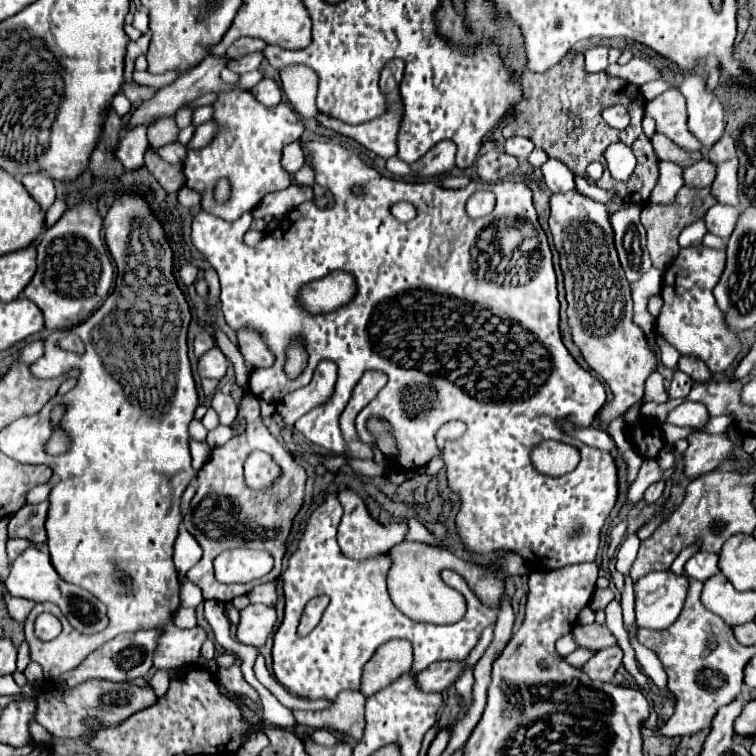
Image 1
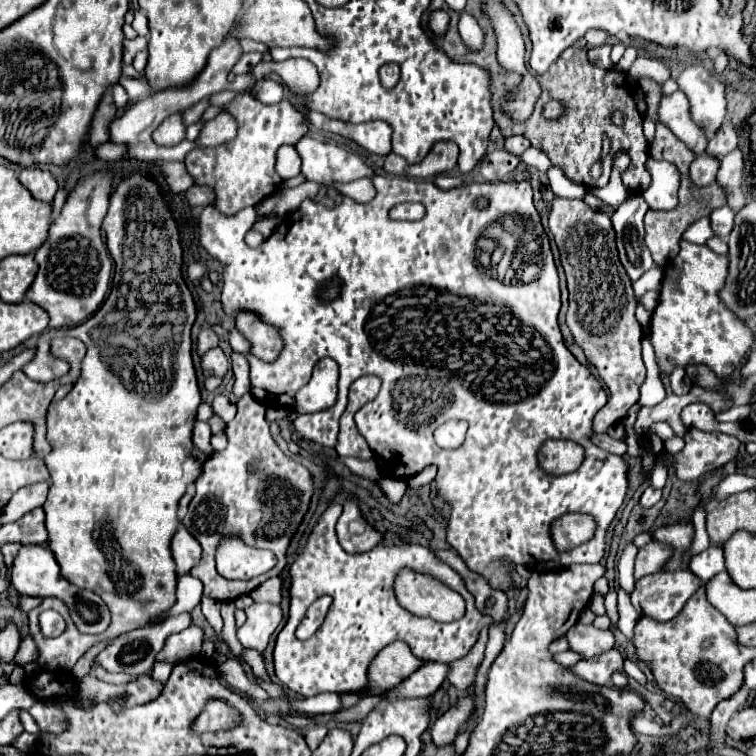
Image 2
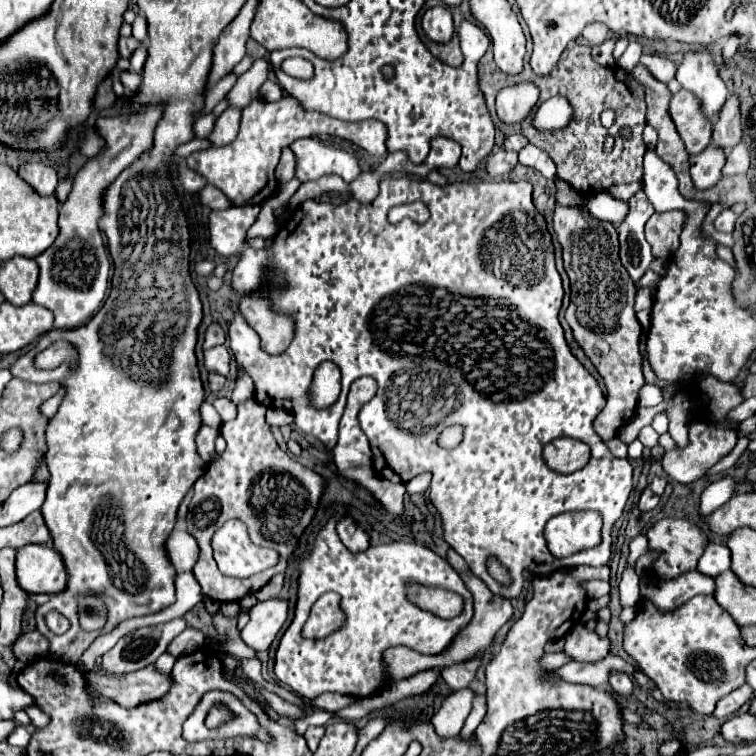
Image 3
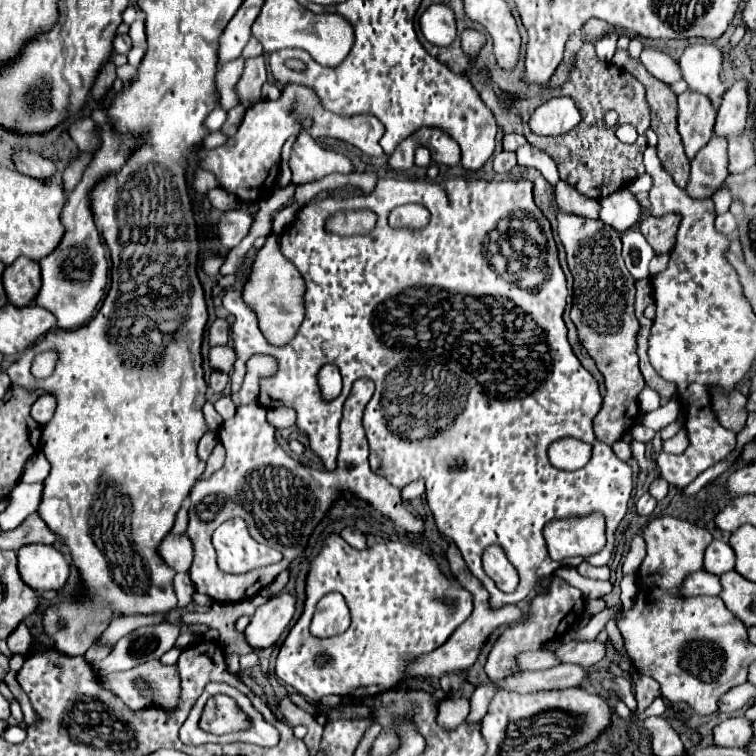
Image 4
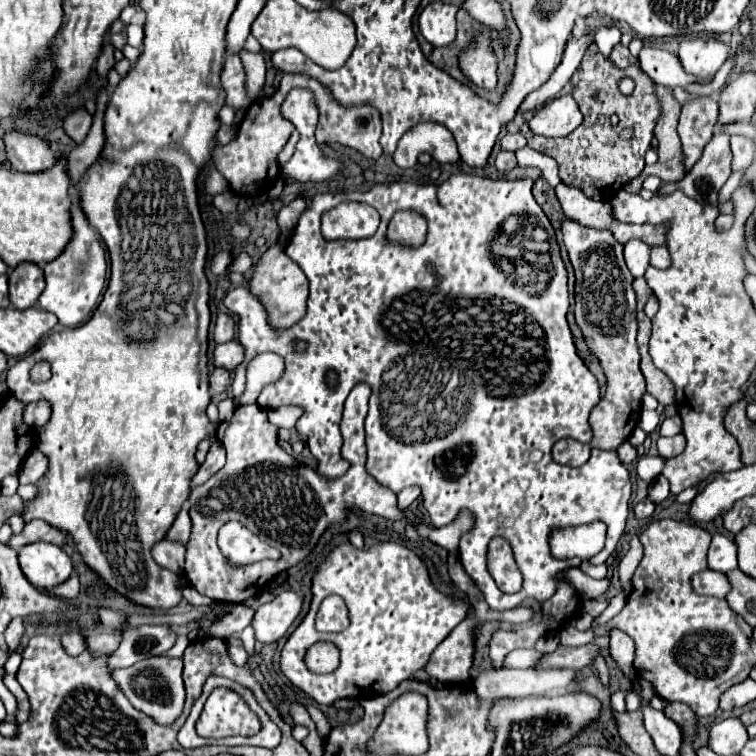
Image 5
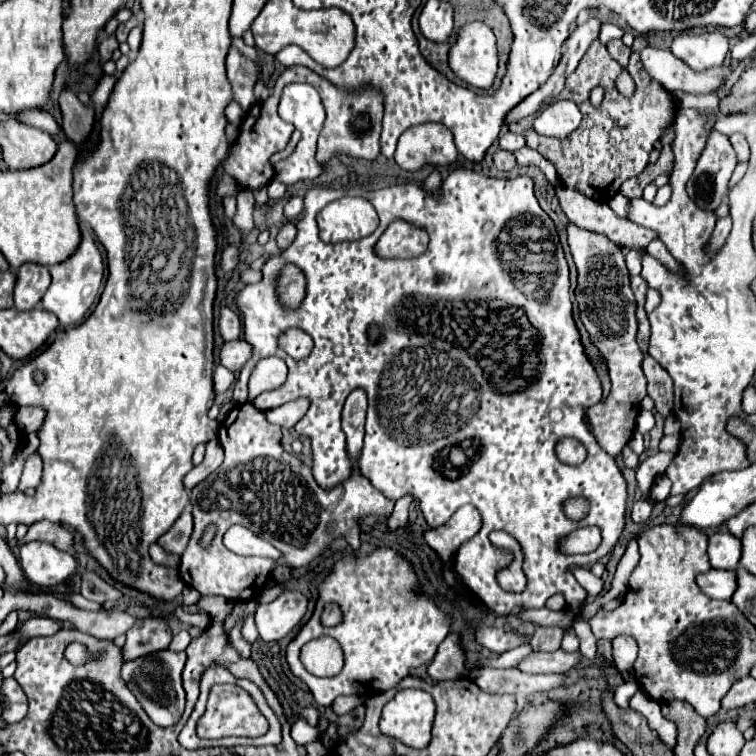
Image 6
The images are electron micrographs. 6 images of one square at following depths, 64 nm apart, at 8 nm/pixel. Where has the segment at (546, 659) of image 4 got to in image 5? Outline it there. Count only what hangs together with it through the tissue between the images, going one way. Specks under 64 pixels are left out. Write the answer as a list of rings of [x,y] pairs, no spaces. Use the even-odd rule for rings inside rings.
[[[518,648],[504,658],[502,668],[534,668],[534,662],[538,660],[538,656],[542,654],[538,654],[538,650],[534,648]]]

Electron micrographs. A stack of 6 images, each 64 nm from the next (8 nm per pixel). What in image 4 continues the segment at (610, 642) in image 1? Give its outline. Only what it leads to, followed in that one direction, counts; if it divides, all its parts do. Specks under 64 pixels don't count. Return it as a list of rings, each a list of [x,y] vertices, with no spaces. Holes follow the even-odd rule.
[[[572,640],[568,644],[562,644],[554,654],[562,664],[578,664],[578,666],[590,668],[604,658],[606,646],[596,642],[596,640],[592,640],[592,642]]]

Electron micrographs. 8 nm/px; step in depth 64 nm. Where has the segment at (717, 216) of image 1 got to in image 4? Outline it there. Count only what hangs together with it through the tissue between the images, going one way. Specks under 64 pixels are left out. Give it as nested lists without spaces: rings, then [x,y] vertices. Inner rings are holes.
[[[724,212],[716,218],[716,230],[724,234],[732,234],[736,230],[736,218],[730,212]]]

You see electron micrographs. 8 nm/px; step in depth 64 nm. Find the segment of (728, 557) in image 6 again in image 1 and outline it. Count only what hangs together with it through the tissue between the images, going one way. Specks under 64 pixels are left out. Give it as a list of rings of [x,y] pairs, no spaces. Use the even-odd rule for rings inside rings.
[[[698,552],[698,554],[694,554],[686,562],[684,572],[690,578],[694,578],[694,580],[706,582],[710,576],[720,572],[720,568],[718,568],[718,554],[712,554],[712,552]]]

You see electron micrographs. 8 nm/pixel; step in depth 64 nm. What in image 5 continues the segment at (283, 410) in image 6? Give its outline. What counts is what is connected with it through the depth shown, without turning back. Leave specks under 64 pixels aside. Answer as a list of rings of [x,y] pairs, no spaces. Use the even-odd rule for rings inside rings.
[[[280,406],[274,410],[268,410],[268,420],[278,428],[294,428],[302,412],[304,412],[302,406]]]

